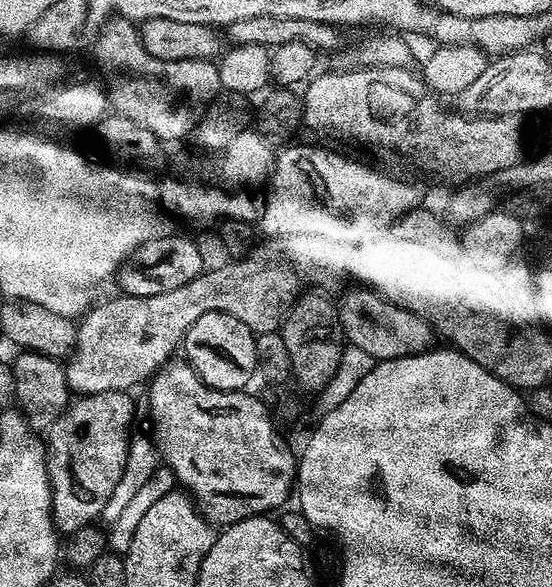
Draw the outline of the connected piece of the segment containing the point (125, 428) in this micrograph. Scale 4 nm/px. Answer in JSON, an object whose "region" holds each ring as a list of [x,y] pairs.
{"region":[[[106,390],[80,396],[47,430],[46,463],[57,533],[71,534],[101,519],[104,504],[126,470],[129,441],[134,436],[132,419],[136,416],[132,395],[131,391]]]}

